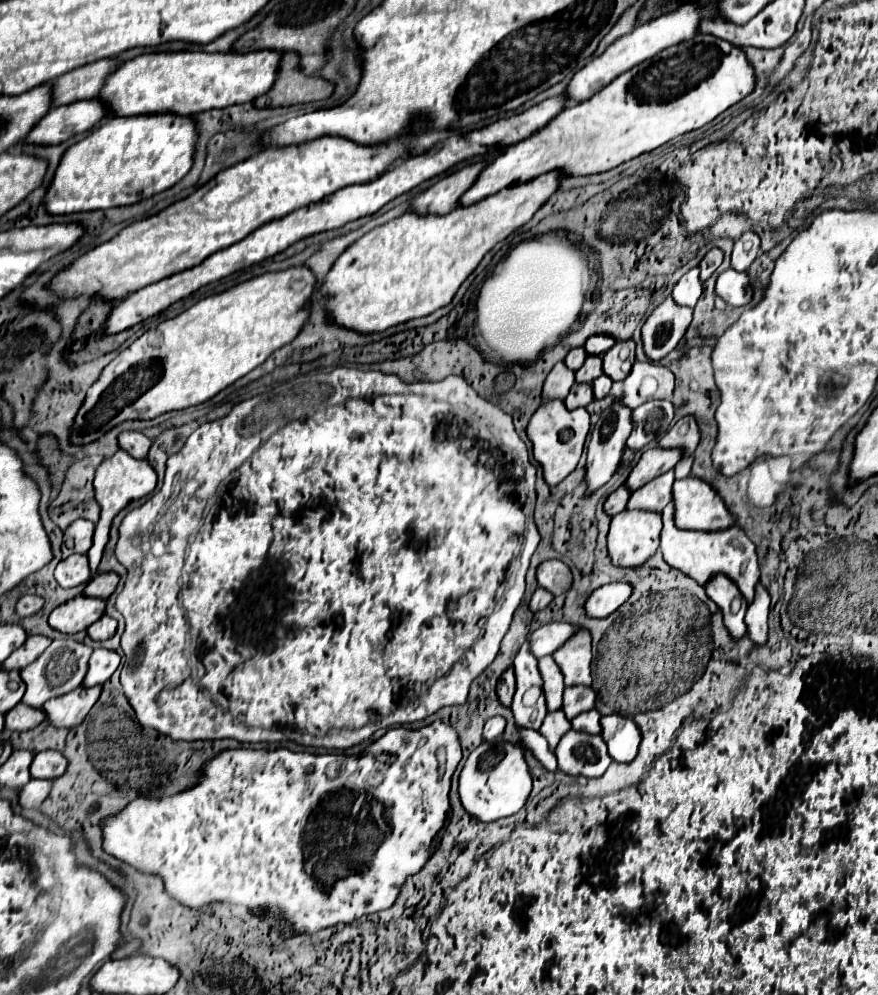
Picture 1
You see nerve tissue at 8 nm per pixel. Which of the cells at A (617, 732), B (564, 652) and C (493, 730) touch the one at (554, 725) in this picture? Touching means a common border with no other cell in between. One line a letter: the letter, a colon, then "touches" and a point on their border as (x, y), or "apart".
A: apart
B: apart
C: apart

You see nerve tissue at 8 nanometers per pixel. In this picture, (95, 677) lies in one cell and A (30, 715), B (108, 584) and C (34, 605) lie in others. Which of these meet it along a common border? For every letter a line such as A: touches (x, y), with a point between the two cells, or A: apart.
A: apart
B: apart
C: apart

